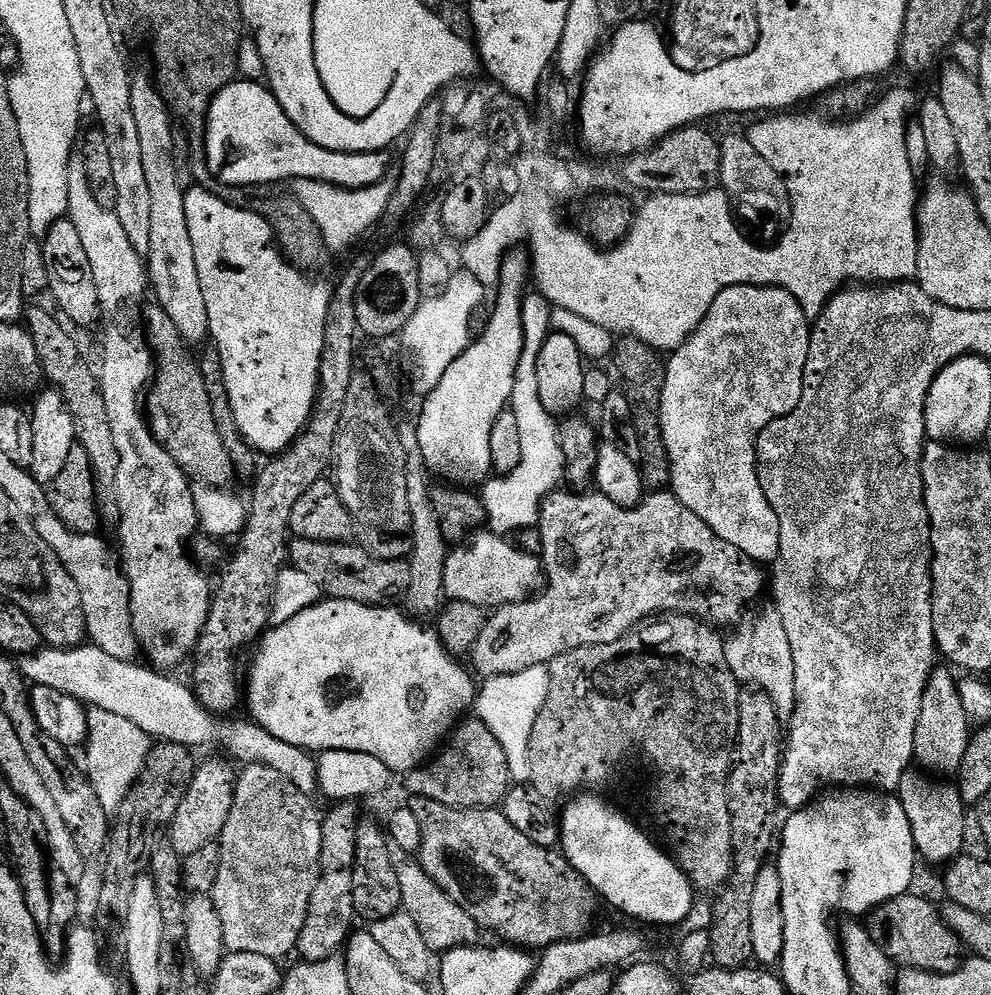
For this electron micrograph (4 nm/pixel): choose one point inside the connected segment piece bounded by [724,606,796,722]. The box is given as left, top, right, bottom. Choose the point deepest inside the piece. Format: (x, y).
(759, 656)

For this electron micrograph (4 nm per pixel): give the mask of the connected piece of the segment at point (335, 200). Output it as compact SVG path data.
M388 178L359 190L336 188L321 180L298 180L294 184L294 195L302 206L306 206L306 210L310 210L310 218L318 222L318 230L322 230L324 241L336 253L350 247L367 228L375 226L380 215L383 217L387 213L393 187L393 181Z

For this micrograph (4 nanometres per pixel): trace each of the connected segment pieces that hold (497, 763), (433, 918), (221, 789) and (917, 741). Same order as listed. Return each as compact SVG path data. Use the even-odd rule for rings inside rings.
M468 718L457 724L439 755L429 759L423 766L416 767L413 772L407 773L406 780L409 790L416 798L433 800L451 808L496 808L503 805L513 783L510 766L506 762L506 750L502 750L502 742L498 742L498 738L490 734L490 726L486 726L479 718Z
M393 843L390 858L394 862L394 871L398 873L398 886L402 889L403 911L414 918L432 953L452 952L456 948L466 948L479 941L476 939L482 935L480 925L474 922L474 918L470 918L470 914L466 914L462 906L458 906L458 902L454 902L454 898L450 898L450 894L446 894L446 890L442 890L442 886L438 886L438 882L434 882L434 878L430 878L430 874L426 874L413 853L402 850L402 846Z
M208 760L197 767L194 782L190 782L190 790L186 798L182 798L182 806L178 806L178 814L170 825L170 843L180 857L187 858L194 854L194 850L202 850L202 846L219 841L226 826L226 818L230 818L236 794L237 777L234 772L232 776L233 765L228 764L223 764L220 760Z
M937 667L929 678L922 700L922 714L918 718L914 734L915 763L923 771L939 774L944 778L951 777L948 776L951 772L952 775L959 773L970 739L970 731L968 732L970 713L964 706L961 685L959 683L956 685L956 680L952 677L953 669L948 668Z

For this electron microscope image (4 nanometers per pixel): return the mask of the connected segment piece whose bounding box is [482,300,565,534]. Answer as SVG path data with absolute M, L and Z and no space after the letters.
M528 300L523 304L523 330L523 352L516 375L521 387L526 387L526 414L523 413L520 422L522 462L518 462L518 466L510 475L493 479L492 492L483 493L482 496L487 527L497 534L509 534L522 528L530 528L539 521L544 498L557 487L556 479L561 479L562 465L565 463L560 449L557 421L543 409L538 394L537 357L542 334L539 334L538 324L532 317L532 302Z

